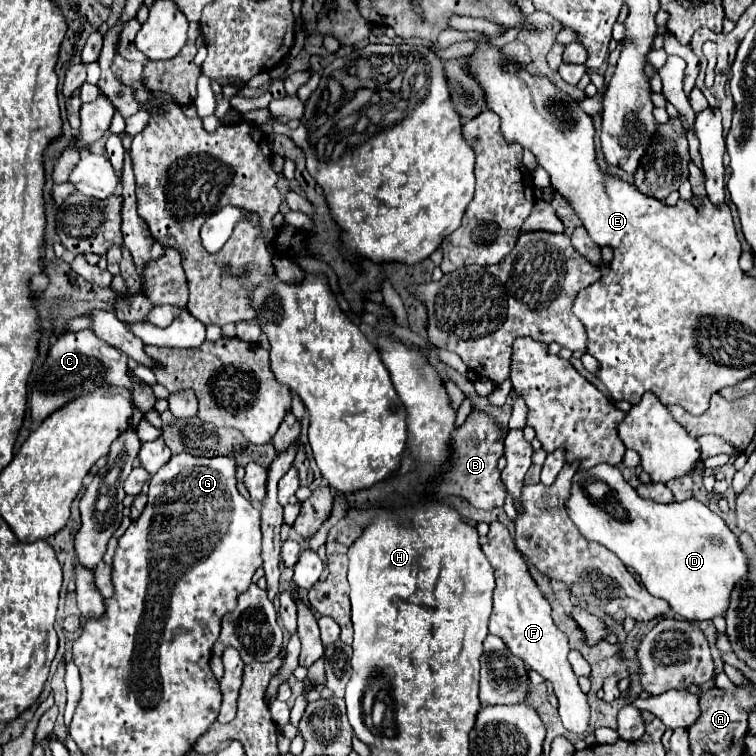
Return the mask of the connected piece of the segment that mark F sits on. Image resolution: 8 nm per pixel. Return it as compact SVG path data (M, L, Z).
M490 523L488 533L488 545L482 545L482 551L486 553L488 561L494 567L496 575L496 589L494 589L494 611L490 615L490 633L498 635L506 647L526 663L526 667L540 673L546 681L552 683L554 693L558 697L558 711L564 727L574 733L584 733L588 729L588 701L586 695L580 691L576 675L568 663L568 635L564 631L558 631L554 619L552 619L552 605L538 589L536 581L532 579L526 561L522 559L520 551L514 545L514 539L510 531L500 523Z

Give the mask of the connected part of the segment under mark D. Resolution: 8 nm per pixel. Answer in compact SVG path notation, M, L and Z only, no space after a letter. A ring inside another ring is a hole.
M606 463L596 465L590 471L576 471L572 479L570 499L568 499L568 515L586 539L604 545L626 567L632 567L640 575L650 595L666 599L676 615L692 623L724 617L724 611L728 609L728 599L734 587L748 573L748 555L740 547L738 537L730 531L726 521L718 513L714 513L708 505L696 499L686 499L682 503L672 501L668 505L642 499L634 491L634 487L630 487L624 481L620 469ZM598 483L606 487L606 493L600 493L600 495L592 493L592 485L598 485Z

